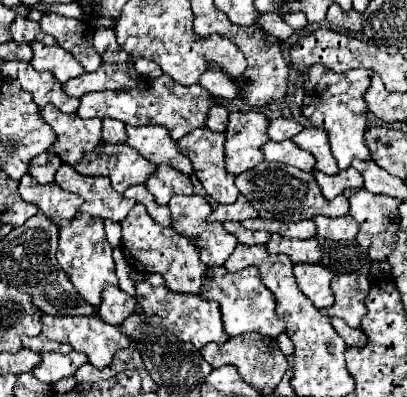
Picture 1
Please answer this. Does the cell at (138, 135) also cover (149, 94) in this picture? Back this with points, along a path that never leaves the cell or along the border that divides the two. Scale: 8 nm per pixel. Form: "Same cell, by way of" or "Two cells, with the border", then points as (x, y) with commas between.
Two cells, with the border (126, 125), (159, 125), (165, 127), (169, 131), (171, 138), (175, 140), (175, 142), (178, 142)

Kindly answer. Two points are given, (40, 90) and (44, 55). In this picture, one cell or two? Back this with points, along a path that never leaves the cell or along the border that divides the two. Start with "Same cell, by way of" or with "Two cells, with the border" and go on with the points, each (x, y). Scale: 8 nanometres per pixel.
Two cells, with the border (30, 62), (33, 65), (33, 68), (37, 70), (37, 72), (52, 72), (55, 75), (55, 78), (57, 78), (58, 83), (61, 83), (63, 85)

